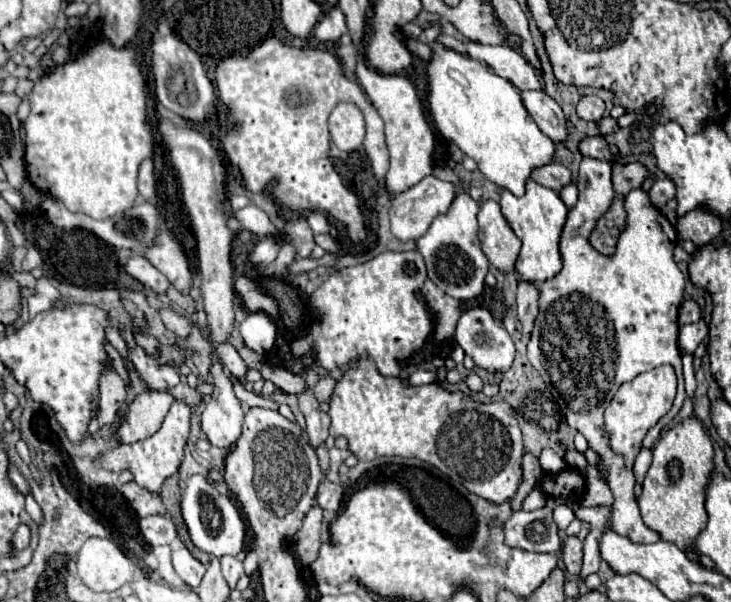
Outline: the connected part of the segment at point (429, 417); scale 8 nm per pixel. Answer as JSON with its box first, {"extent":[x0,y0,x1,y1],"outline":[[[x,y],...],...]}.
{"extent":[328,358,524,504],"outline":[[[360,358],[356,362],[356,368],[348,368],[338,380],[330,400],[328,414],[332,418],[330,434],[348,438],[350,452],[358,460],[374,460],[380,456],[418,458],[432,464],[452,480],[458,480],[458,466],[460,466],[460,484],[494,504],[512,498],[522,480],[524,448],[518,426],[518,414],[506,402],[492,400],[492,404],[484,404],[470,398],[464,392],[448,392],[440,384],[410,386],[400,376],[396,378],[382,376],[372,358]]]}

